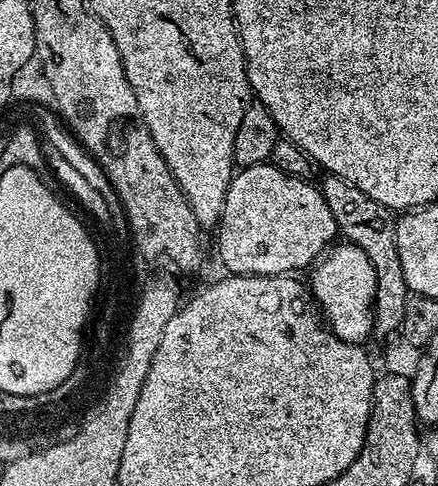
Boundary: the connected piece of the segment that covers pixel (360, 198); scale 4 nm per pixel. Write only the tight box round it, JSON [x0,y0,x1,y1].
[320,174,410,339]

